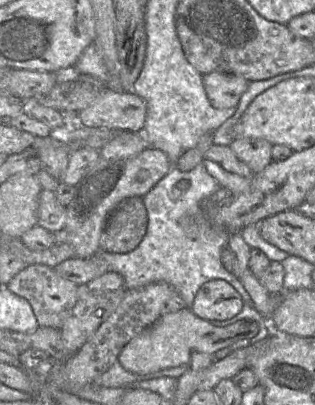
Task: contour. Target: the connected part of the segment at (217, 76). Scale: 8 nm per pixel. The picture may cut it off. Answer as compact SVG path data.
M212 72L203 75L203 84L207 97L214 108L225 109L237 107L242 94L250 81L243 77Z

